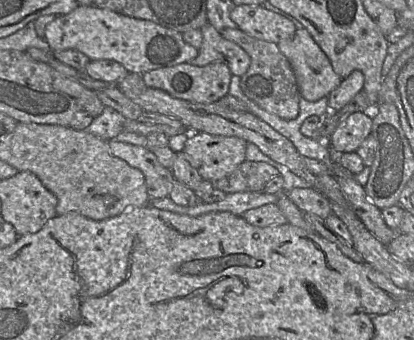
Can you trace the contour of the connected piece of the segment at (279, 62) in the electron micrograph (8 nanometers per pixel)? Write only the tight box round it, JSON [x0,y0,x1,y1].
[220,28,299,120]

